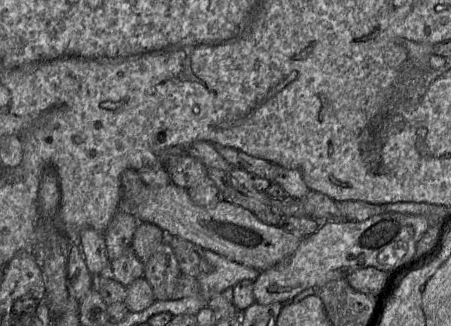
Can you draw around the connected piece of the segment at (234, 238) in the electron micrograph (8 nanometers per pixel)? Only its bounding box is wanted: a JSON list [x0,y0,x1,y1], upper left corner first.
[133,182,302,271]

